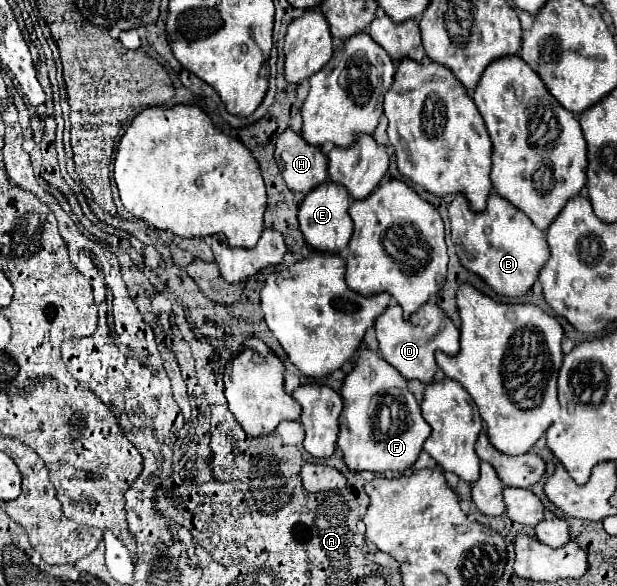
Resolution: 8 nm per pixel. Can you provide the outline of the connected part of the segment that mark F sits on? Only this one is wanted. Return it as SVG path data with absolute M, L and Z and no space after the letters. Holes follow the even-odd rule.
M367 346L357 348L357 362L353 370L345 376L341 386L343 398L343 412L339 418L339 440L337 446L343 450L343 460L351 470L371 470L383 474L385 470L407 470L419 456L423 442L427 440L431 428L421 416L419 402L407 390L407 380L389 366L377 352L369 350ZM383 394L391 396L391 422L383 428L371 416L371 402L373 398L381 398ZM367 406L367 408L365 408Z

